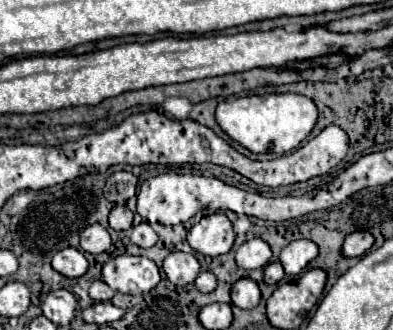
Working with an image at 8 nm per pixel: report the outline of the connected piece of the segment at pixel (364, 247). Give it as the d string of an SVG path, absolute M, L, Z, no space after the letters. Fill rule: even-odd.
M352 232L344 240L344 256L362 256L374 244L374 236L370 232Z

